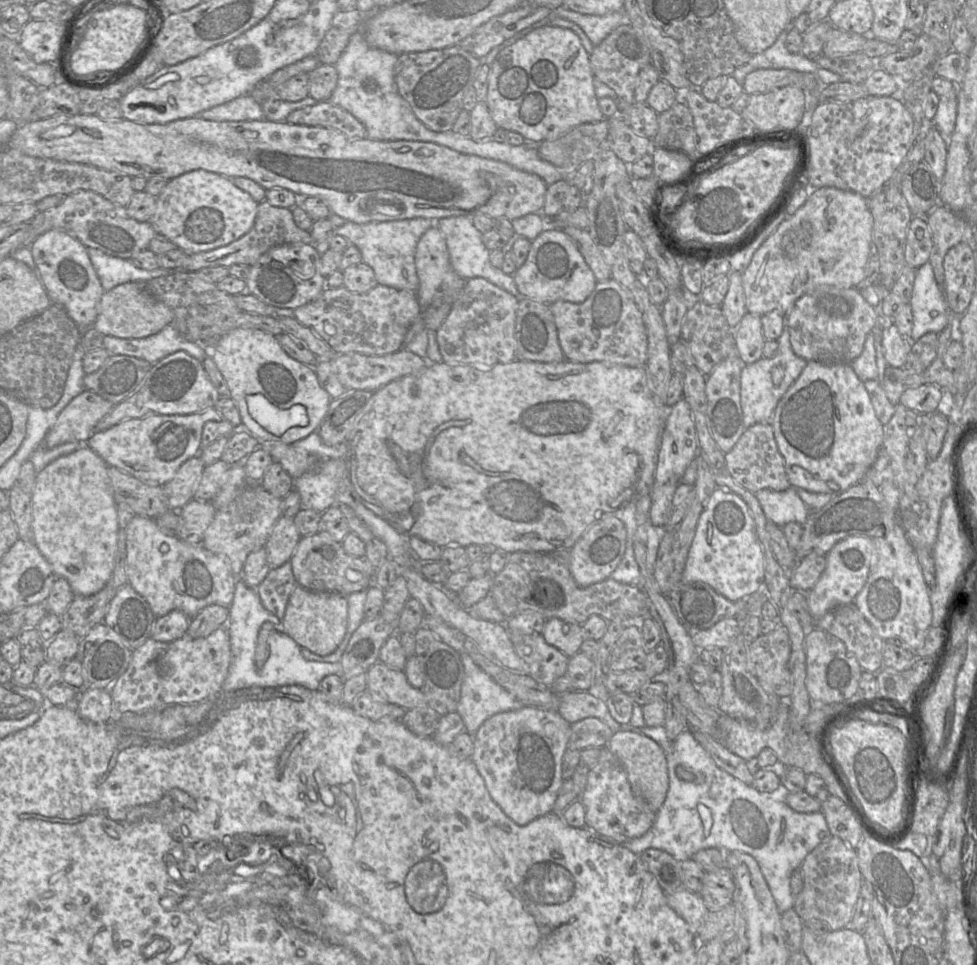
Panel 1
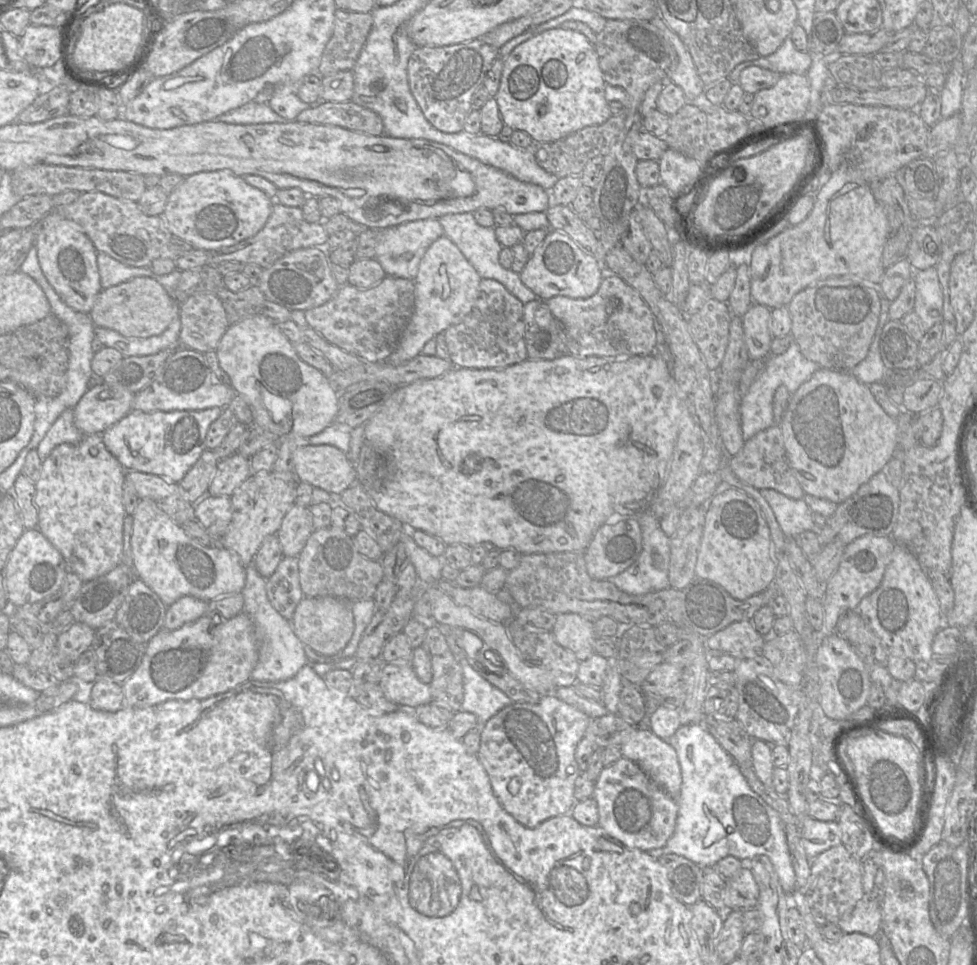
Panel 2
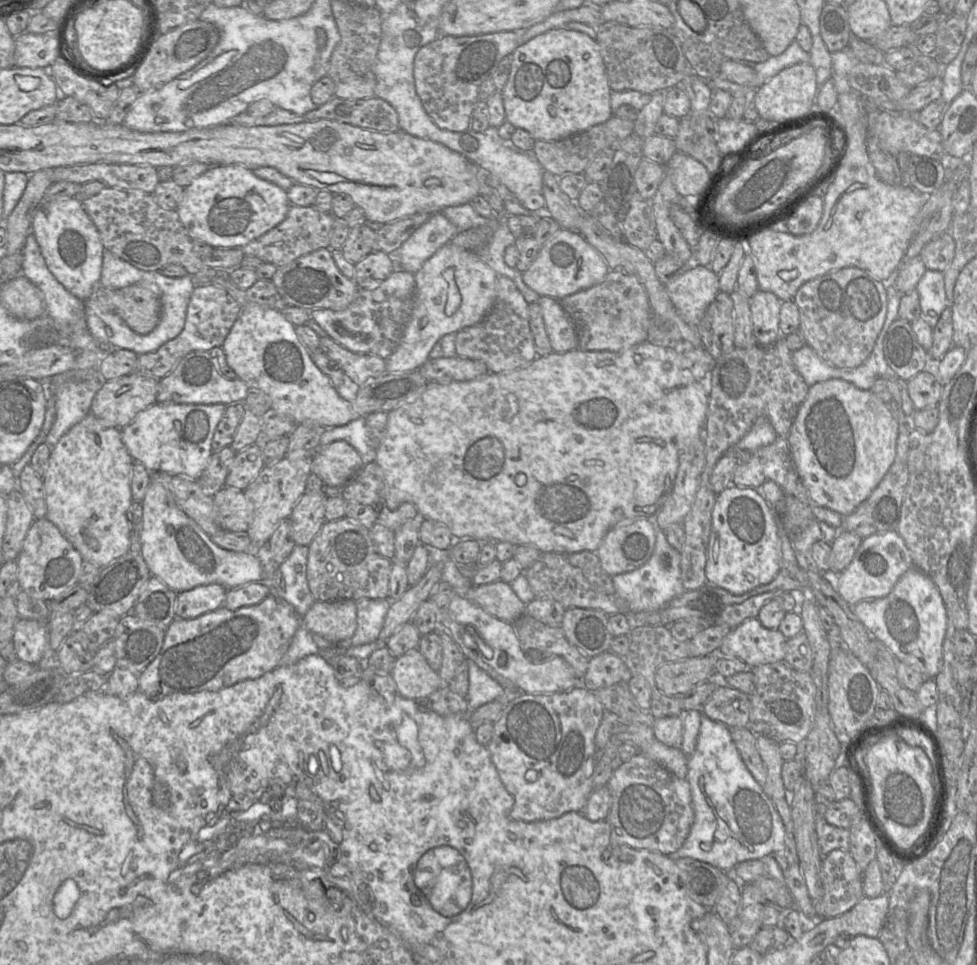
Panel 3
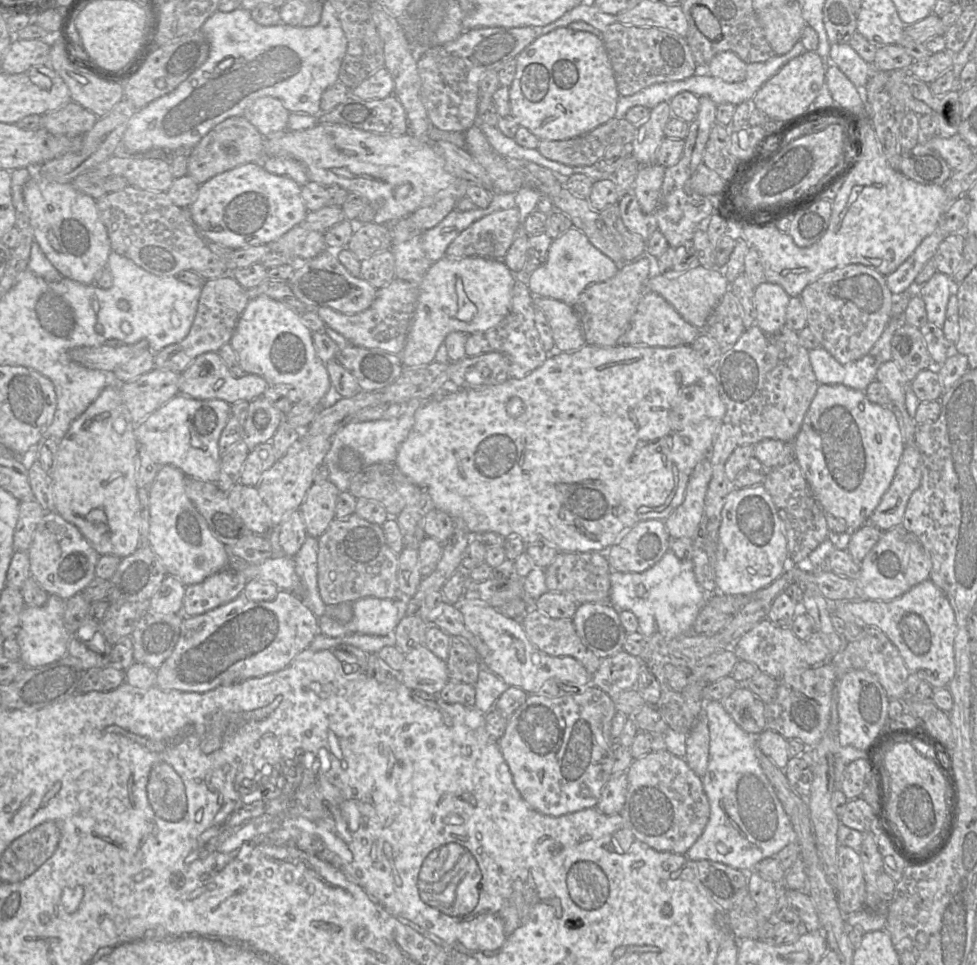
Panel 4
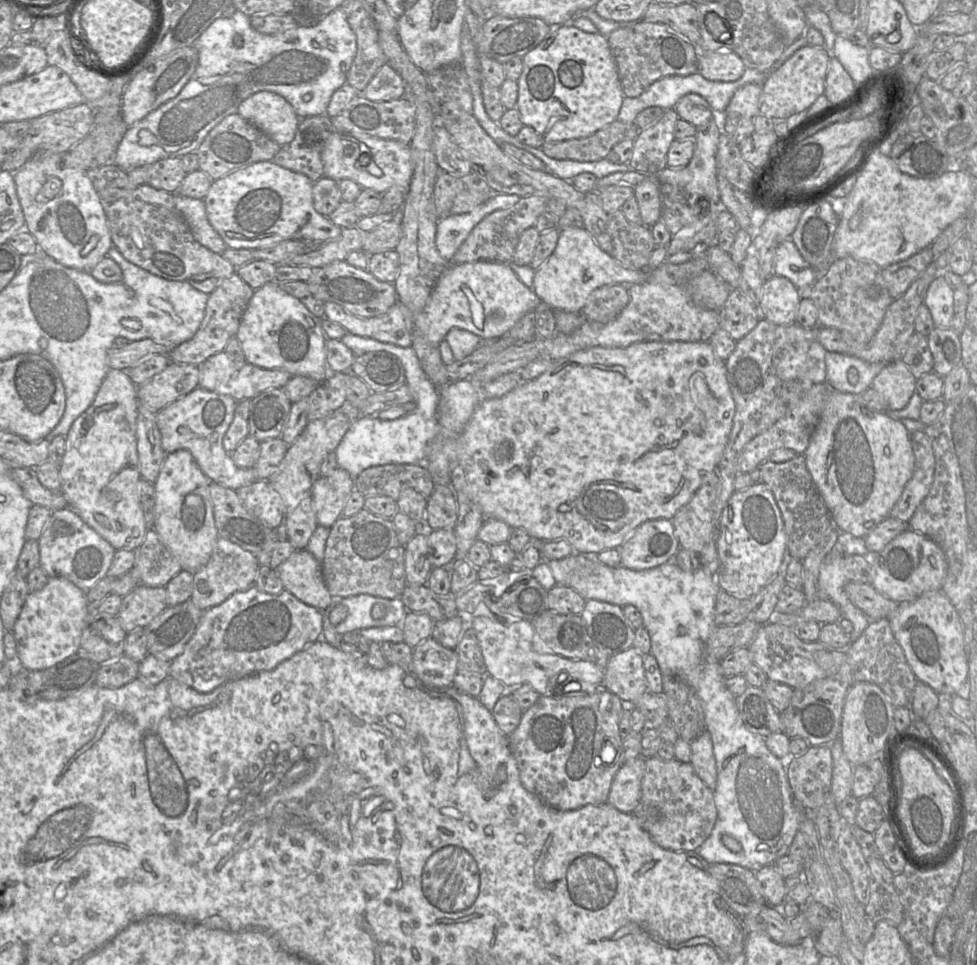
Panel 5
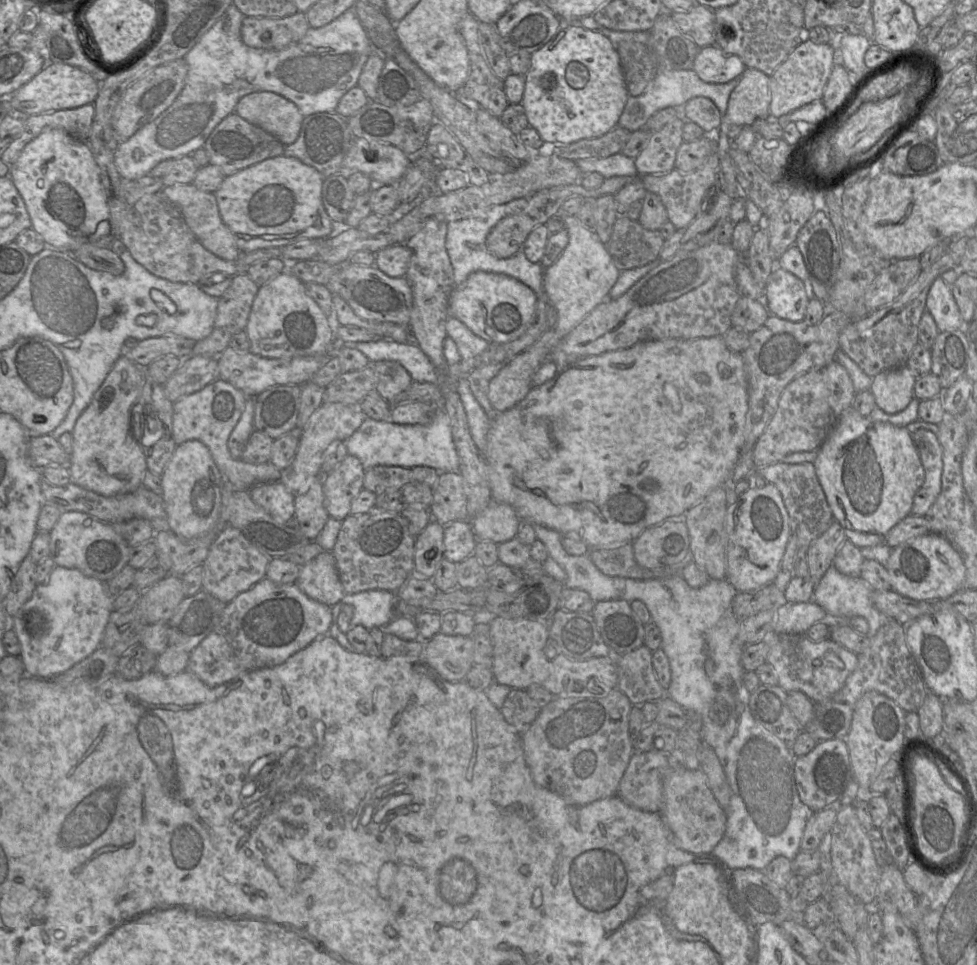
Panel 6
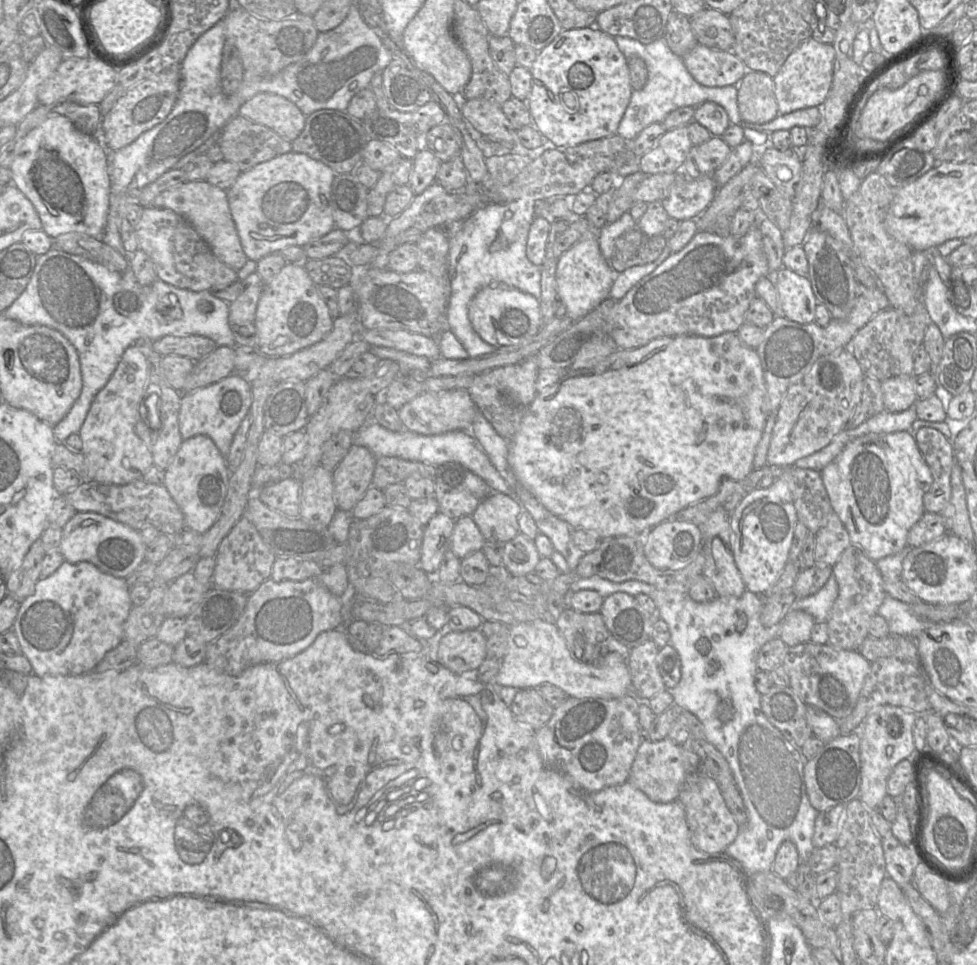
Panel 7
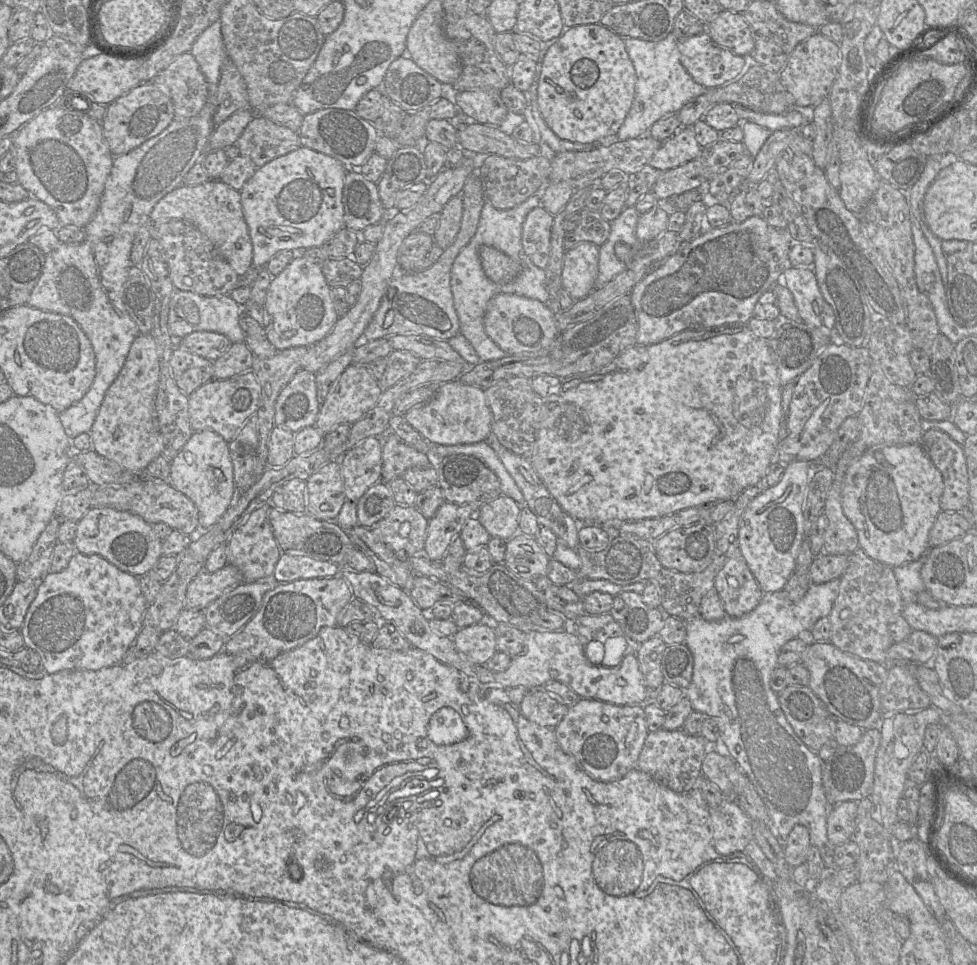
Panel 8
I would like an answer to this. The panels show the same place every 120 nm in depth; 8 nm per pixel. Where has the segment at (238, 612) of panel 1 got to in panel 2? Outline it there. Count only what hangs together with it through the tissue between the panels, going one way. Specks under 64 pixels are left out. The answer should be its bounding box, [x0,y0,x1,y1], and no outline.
[241,562,359,682]

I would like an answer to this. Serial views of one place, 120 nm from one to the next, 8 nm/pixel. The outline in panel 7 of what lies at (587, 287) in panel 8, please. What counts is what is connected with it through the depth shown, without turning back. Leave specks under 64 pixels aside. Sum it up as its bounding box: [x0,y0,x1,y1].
[556,230,616,322]

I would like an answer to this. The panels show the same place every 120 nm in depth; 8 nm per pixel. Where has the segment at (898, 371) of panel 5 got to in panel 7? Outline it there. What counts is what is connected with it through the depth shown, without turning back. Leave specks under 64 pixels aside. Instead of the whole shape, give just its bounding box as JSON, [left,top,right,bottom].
[881,375,917,413]

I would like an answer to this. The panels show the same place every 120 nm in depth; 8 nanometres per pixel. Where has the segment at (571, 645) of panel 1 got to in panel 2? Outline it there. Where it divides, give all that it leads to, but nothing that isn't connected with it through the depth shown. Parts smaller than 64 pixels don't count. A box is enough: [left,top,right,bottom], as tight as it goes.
[551,613,595,662]

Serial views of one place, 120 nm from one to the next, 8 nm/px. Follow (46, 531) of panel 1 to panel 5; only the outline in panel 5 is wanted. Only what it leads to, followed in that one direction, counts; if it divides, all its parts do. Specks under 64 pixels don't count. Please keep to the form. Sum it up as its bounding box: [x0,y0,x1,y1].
[59,369,148,550]

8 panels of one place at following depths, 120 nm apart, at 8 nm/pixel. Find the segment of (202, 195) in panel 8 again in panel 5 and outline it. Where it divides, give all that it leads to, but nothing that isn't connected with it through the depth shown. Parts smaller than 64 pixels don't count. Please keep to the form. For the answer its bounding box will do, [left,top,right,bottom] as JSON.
[173,193,227,254]

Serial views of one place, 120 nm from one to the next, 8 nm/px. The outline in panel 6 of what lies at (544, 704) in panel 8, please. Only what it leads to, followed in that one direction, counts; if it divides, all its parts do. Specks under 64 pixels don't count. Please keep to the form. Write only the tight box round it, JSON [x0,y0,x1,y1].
[500,689,540,734]

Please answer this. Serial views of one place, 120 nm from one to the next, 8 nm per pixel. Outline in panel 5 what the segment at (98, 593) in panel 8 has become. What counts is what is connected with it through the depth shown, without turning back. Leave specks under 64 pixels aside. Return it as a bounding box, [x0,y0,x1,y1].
[5,577,88,672]

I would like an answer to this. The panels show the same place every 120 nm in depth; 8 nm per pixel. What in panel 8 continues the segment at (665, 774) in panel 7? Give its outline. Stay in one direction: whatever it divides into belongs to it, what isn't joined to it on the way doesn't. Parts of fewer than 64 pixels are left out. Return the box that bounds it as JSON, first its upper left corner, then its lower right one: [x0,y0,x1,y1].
[636,729,714,792]

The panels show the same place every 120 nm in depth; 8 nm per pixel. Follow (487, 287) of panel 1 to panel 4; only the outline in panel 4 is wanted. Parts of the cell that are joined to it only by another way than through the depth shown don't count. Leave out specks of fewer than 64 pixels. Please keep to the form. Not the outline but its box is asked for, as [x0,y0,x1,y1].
[466,279,550,379]

